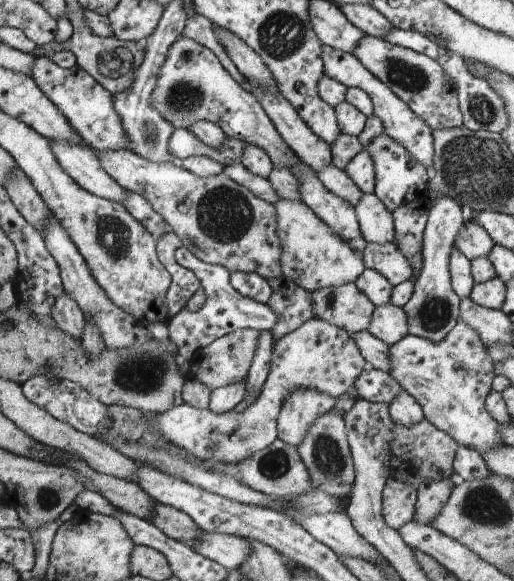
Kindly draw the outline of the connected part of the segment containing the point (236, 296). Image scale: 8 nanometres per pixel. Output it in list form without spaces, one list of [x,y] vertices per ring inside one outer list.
[[[185,247],[176,252],[176,261],[180,266],[194,272],[201,288],[206,292],[206,303],[200,311],[191,312],[185,308],[168,321],[169,339],[177,345],[178,355],[188,362],[194,357],[196,350],[209,346],[214,340],[239,329],[255,329],[270,331],[278,323],[279,317],[267,306],[249,297],[240,295],[231,285],[229,271],[221,265],[212,265],[200,261]]]

